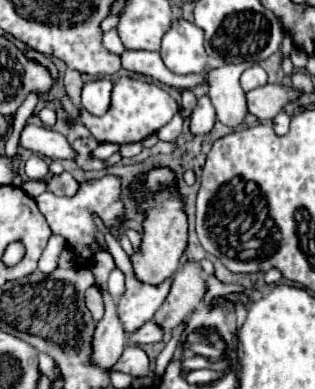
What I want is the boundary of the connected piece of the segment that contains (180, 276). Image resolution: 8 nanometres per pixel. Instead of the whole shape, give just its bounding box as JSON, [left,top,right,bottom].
[154,261,206,331]

